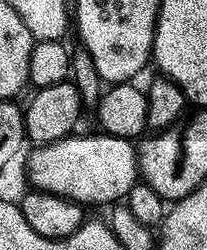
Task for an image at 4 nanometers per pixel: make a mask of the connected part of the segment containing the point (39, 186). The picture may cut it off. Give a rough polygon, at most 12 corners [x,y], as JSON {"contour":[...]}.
{"contour":[[105,133],[35,146],[29,186],[87,208],[125,200],[137,146]]}

